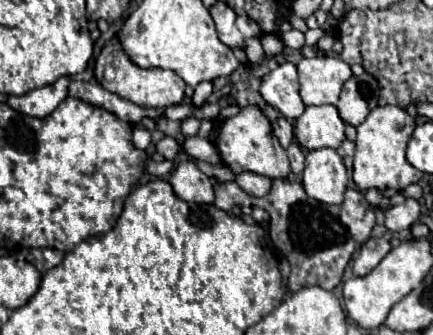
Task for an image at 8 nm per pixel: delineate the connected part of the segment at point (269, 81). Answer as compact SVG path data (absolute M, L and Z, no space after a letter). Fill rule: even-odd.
M284 62L262 78L260 84L262 98L276 110L280 110L288 120L296 120L304 112L304 102L298 94L298 76L292 62Z

